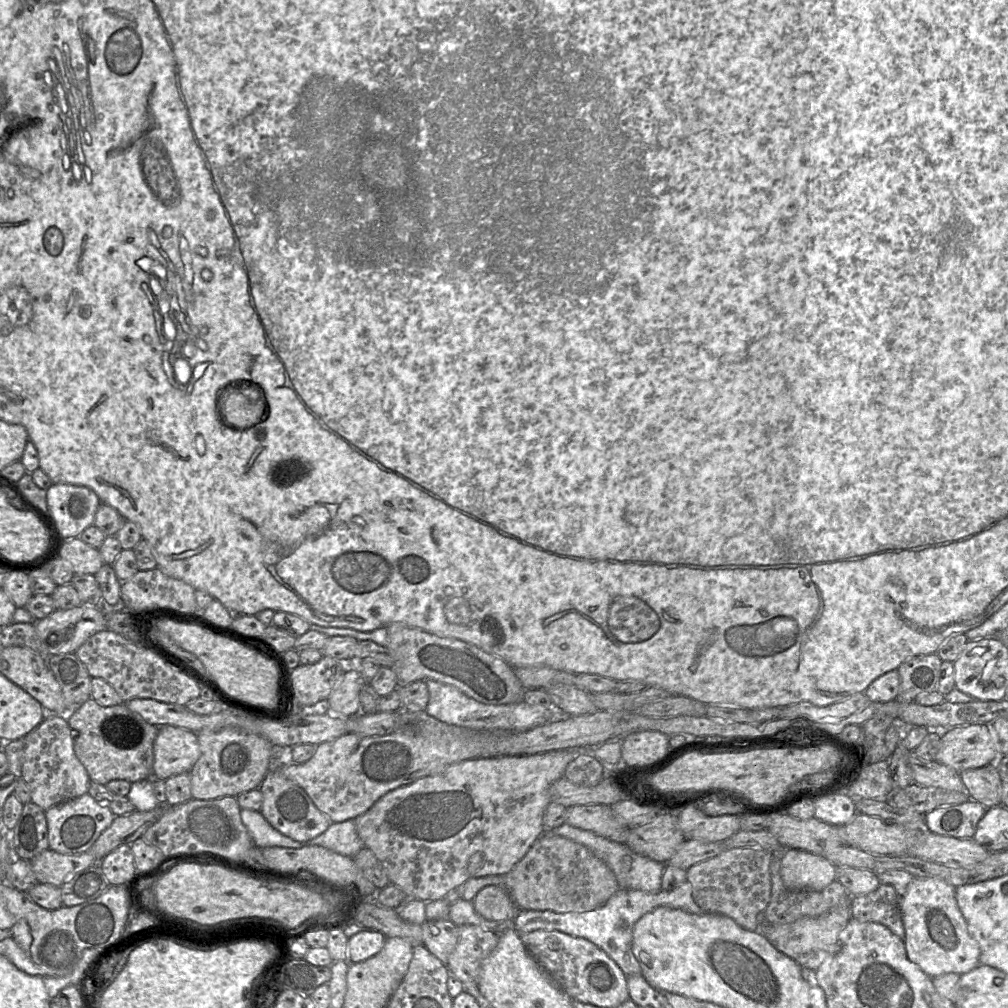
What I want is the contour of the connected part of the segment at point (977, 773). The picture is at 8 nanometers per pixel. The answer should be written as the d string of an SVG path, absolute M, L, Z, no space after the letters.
M996 762L982 768L960 772L960 778L970 799L986 808L1001 805L1002 785Z

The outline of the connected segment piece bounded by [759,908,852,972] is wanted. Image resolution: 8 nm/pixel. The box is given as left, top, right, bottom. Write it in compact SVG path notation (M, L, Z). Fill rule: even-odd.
M837 908L819 917L805 917L789 924L767 924L761 920L760 933L782 954L796 961L806 972L814 972L829 957L837 954L842 949L839 939L840 933L846 928L851 919L850 908Z

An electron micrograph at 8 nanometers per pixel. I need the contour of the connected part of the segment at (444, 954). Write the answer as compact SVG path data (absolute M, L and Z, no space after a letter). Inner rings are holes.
M427 920L423 924L423 945L447 965L450 954L459 940L459 927L450 920Z

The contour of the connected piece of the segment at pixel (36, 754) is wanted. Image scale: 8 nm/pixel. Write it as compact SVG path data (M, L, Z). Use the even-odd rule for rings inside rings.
M48 714L25 738L22 779L27 784L31 800L44 811L88 792L91 780L74 752L74 733L66 715Z

